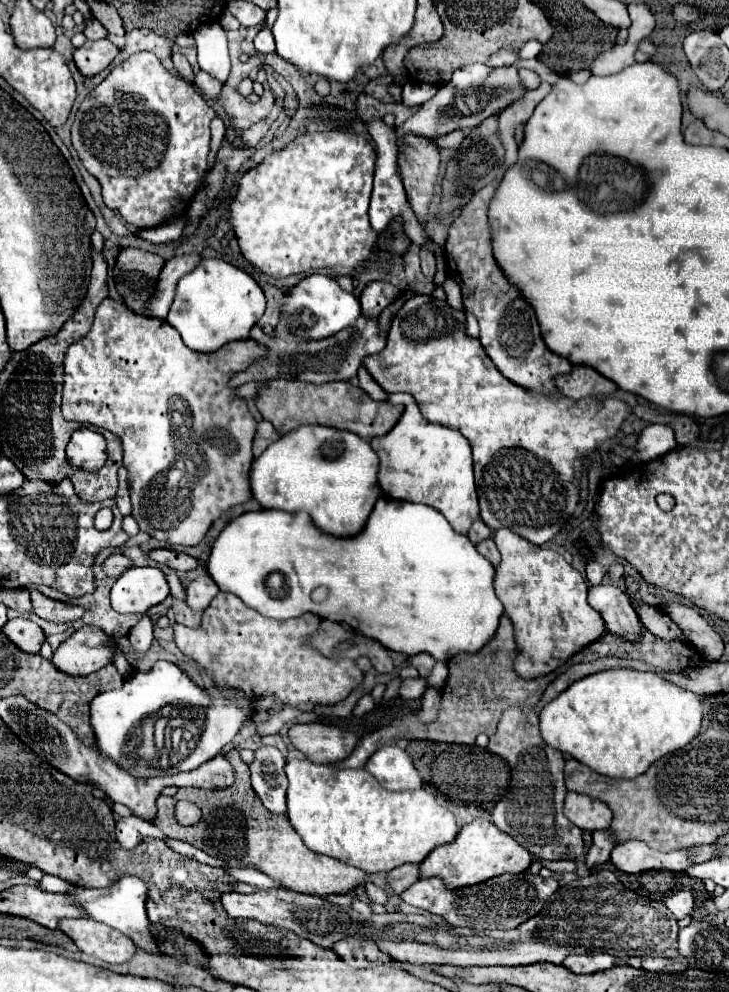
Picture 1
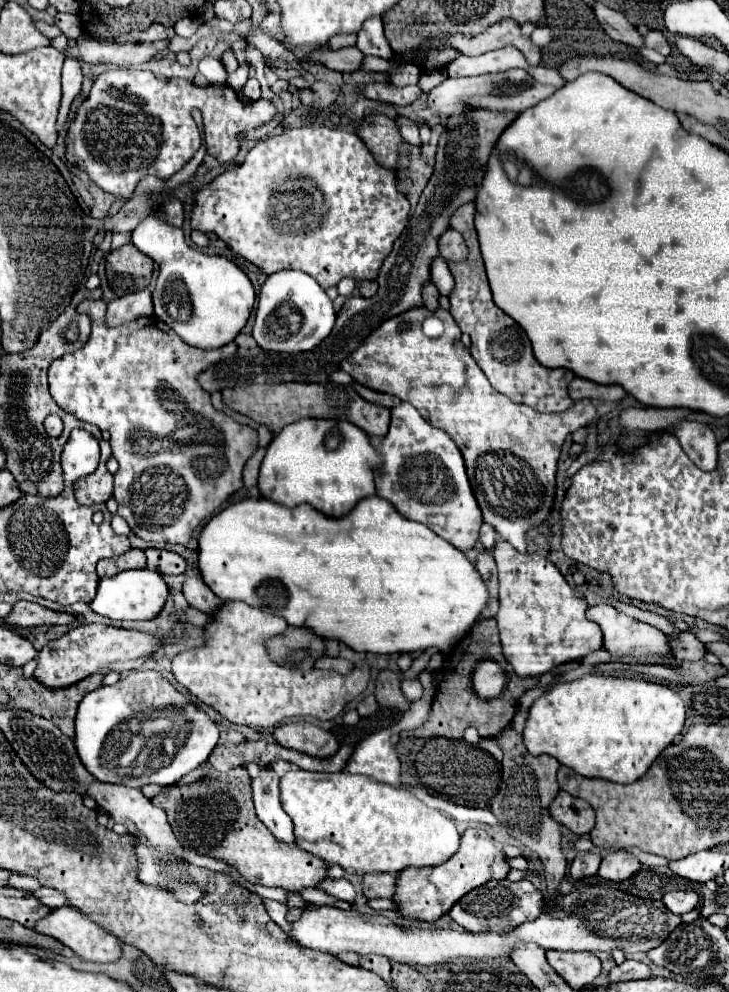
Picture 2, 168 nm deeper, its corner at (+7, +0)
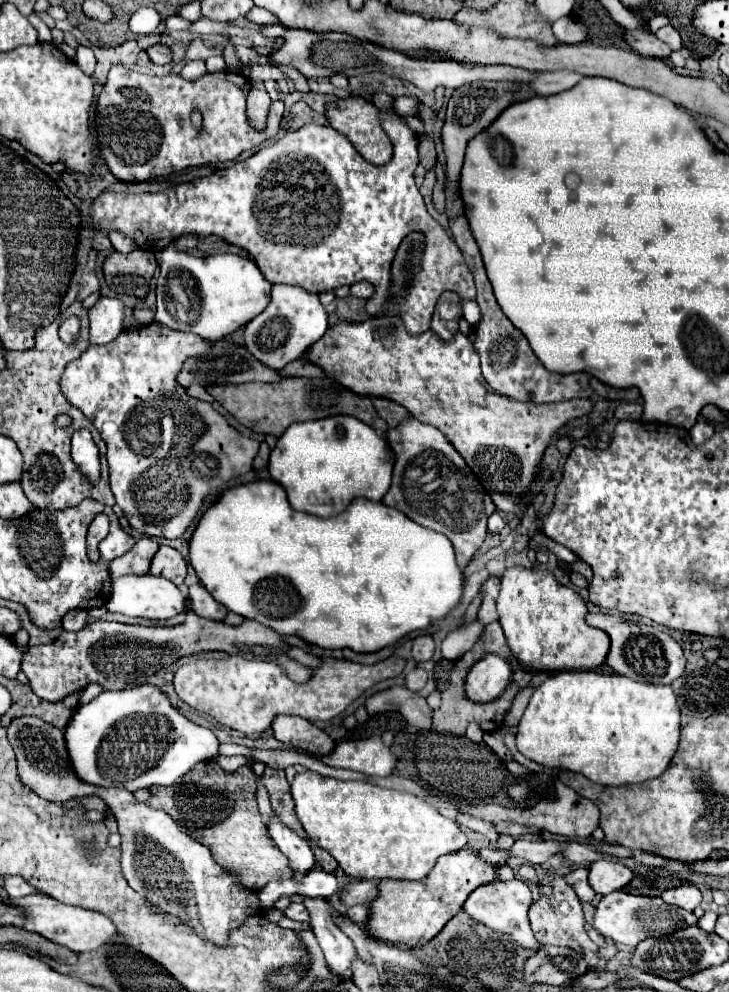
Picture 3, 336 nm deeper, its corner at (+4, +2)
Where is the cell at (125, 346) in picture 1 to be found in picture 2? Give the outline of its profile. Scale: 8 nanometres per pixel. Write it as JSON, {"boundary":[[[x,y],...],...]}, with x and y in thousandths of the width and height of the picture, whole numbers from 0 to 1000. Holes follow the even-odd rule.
{"boundary":[[[139,301],[114,303],[108,307],[108,314],[128,322],[125,340],[108,354],[73,364],[67,370],[70,398],[92,416],[152,436],[155,461],[163,465],[163,473],[155,479],[155,501],[163,507],[163,519],[177,527],[180,535],[199,545],[254,549],[273,527],[333,491],[333,471],[355,453],[353,434],[298,414],[287,404],[287,396],[270,386],[270,378],[284,368],[317,360],[325,348],[311,346],[300,352],[262,350],[213,318],[163,330],[144,330],[144,311],[147,305]],[[210,445],[215,445],[218,451],[210,451]]]}

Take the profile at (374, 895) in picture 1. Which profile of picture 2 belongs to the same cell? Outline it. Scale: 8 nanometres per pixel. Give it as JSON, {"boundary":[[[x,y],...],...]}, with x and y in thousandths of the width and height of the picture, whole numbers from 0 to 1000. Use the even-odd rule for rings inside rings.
{"boundary":[[[451,886],[440,888],[440,892],[435,892],[435,896],[446,898],[449,902],[457,902],[460,906],[471,906],[484,910],[487,908],[487,894],[476,888],[476,886]]]}

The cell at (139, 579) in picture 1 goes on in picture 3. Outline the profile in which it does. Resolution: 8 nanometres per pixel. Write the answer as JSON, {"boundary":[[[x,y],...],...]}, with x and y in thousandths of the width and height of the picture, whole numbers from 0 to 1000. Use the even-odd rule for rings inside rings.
{"boundary":[[[170,580],[154,584],[154,598],[145,608],[151,618],[167,618],[176,622],[200,622],[200,624],[233,624],[247,616],[255,616],[255,604],[241,590],[225,582],[214,580]]]}

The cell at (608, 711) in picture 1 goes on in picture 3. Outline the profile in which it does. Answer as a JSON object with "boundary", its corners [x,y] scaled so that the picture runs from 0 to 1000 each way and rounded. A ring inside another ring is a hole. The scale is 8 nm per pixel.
{"boundary":[[[771,676],[752,682],[727,703],[711,729],[708,751],[716,761],[743,773],[798,779],[823,791],[867,791],[908,781],[933,743],[933,713],[919,691],[878,689],[856,680],[818,676]]]}

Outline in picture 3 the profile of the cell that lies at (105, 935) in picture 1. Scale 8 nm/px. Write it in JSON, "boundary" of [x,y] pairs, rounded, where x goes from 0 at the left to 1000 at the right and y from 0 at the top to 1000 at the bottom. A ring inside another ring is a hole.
{"boundary":[[[49,900],[49,902],[38,902],[33,906],[11,906],[11,910],[16,912],[27,912],[36,916],[36,930],[33,934],[38,939],[55,941],[63,947],[82,951],[88,955],[93,955],[102,961],[115,961],[115,959],[132,959],[148,951],[156,949],[159,945],[159,934],[154,932],[154,928],[140,922],[140,920],[129,920],[112,914],[99,914],[99,912],[88,912],[60,900]]]}

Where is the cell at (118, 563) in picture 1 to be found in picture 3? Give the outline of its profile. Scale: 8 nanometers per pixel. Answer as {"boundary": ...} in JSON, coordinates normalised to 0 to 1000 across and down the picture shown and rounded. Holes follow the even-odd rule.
{"boundary":[[[206,541],[192,543],[173,559],[167,559],[151,568],[151,582],[159,584],[159,582],[176,580],[176,578],[187,578],[187,580],[203,578],[206,564],[214,557],[214,553],[217,553],[217,547],[209,545]]]}

